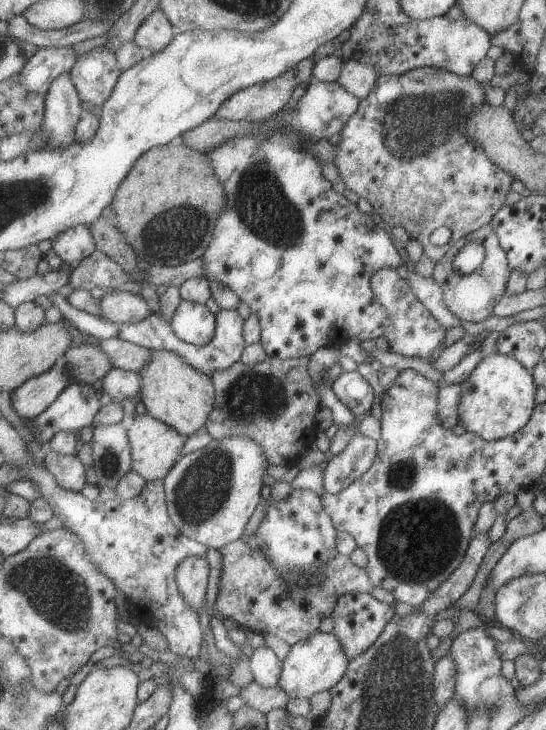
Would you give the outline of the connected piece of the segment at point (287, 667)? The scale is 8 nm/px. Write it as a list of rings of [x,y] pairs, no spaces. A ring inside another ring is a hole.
[[[334,630],[330,633],[318,631],[313,636],[306,638],[305,641],[296,642],[292,647],[290,647],[290,651],[284,660],[284,669],[281,675],[280,686],[289,693],[291,699],[309,699],[311,696],[315,696],[317,692],[323,692],[323,690],[330,691],[335,685],[338,685],[347,672],[350,660],[351,659],[348,657],[341,639]]]

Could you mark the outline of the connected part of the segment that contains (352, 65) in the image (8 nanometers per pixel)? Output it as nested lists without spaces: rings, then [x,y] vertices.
[[[349,59],[344,64],[342,75],[338,80],[347,90],[350,90],[360,99],[367,98],[375,85],[379,82],[380,74],[369,63]]]

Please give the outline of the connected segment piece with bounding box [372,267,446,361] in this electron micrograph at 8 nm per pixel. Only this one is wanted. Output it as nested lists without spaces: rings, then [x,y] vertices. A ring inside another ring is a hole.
[[[385,267],[378,270],[372,278],[372,287],[376,297],[386,306],[390,314],[390,325],[387,327],[385,338],[389,342],[389,353],[391,356],[402,354],[404,356],[418,356],[427,361],[437,359],[439,350],[443,350],[446,328],[435,318],[434,314],[427,308],[427,305],[414,293],[409,281],[403,280],[394,268]]]

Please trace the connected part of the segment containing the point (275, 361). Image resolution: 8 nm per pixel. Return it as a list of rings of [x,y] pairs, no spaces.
[[[268,356],[262,363],[253,366],[239,361],[227,370],[213,373],[210,377],[216,388],[216,403],[206,422],[211,438],[221,440],[225,437],[251,437],[266,450],[270,464],[283,468],[293,467],[301,452],[313,446],[317,438],[317,414],[322,408],[322,398],[311,380],[311,361],[311,356],[287,360]]]

